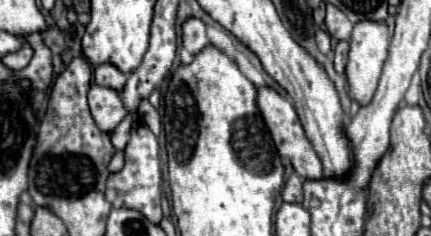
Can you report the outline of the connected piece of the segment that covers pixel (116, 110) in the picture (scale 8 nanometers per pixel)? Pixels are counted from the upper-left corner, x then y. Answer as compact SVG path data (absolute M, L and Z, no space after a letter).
M100 85L90 87L88 107L90 107L90 113L92 113L94 121L98 123L98 129L106 131L106 133L112 133L116 129L116 125L126 115L120 93L112 91L108 87L100 87Z

